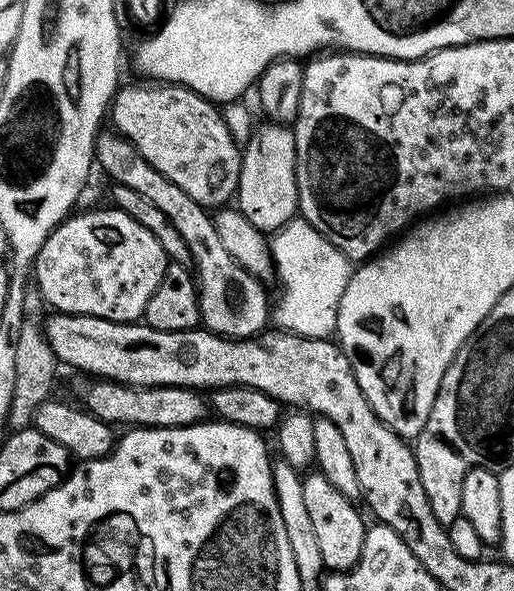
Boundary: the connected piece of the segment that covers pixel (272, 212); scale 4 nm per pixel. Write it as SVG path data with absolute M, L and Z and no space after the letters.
M263 120L246 139L243 163L239 166L239 202L237 208L258 230L274 232L296 217L299 193L295 179L297 144L290 125Z

